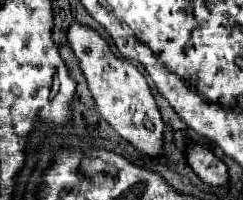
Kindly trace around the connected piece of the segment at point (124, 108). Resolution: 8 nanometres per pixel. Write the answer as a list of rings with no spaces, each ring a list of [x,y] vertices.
[[[72,23],[68,27],[66,39],[80,63],[80,69],[88,81],[88,89],[96,101],[98,111],[102,113],[102,117],[110,123],[110,127],[124,137],[128,143],[132,143],[138,151],[156,157],[162,153],[162,131],[164,131],[164,123],[160,117],[160,111],[156,107],[156,101],[150,93],[150,87],[144,79],[144,75],[128,61],[118,59],[106,39],[92,27],[80,25],[80,23]]]

